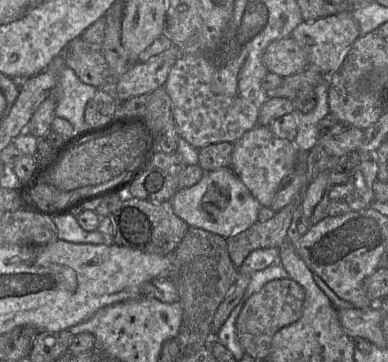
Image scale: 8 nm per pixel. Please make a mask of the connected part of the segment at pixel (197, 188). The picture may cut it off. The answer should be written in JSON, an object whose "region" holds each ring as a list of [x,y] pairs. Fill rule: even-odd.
{"region":[[[230,167],[205,172],[201,180],[192,187],[178,189],[171,199],[174,213],[191,227],[198,227],[227,238],[258,222],[262,205],[237,177]]]}

